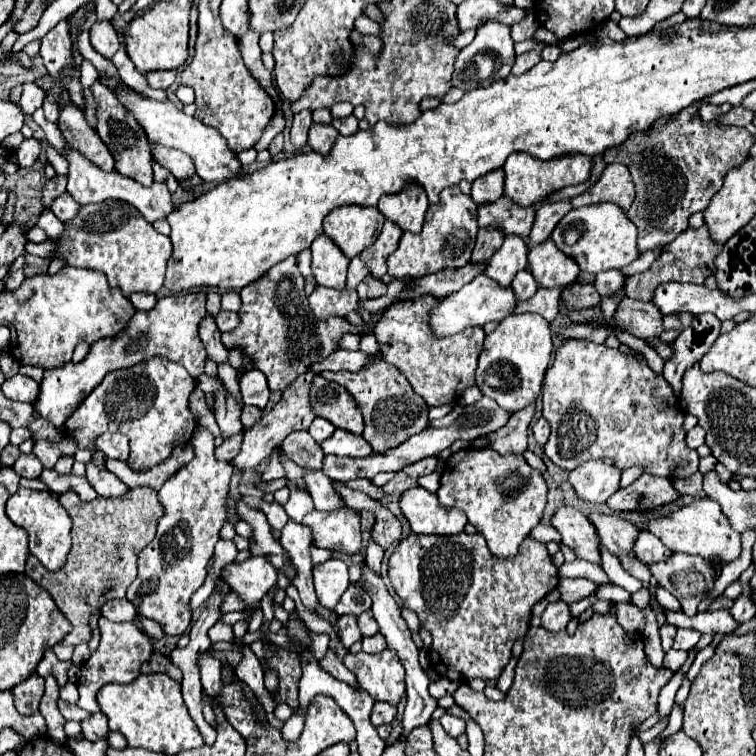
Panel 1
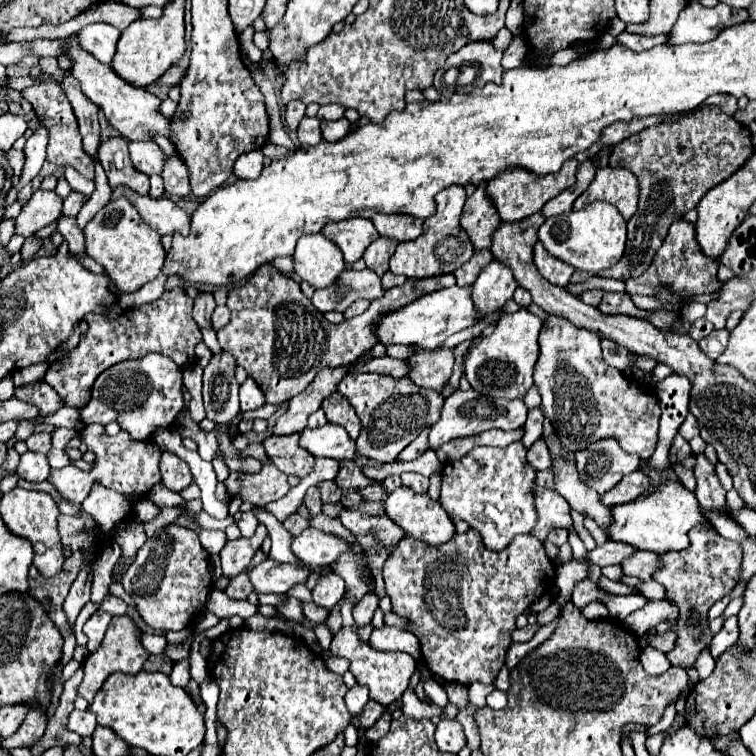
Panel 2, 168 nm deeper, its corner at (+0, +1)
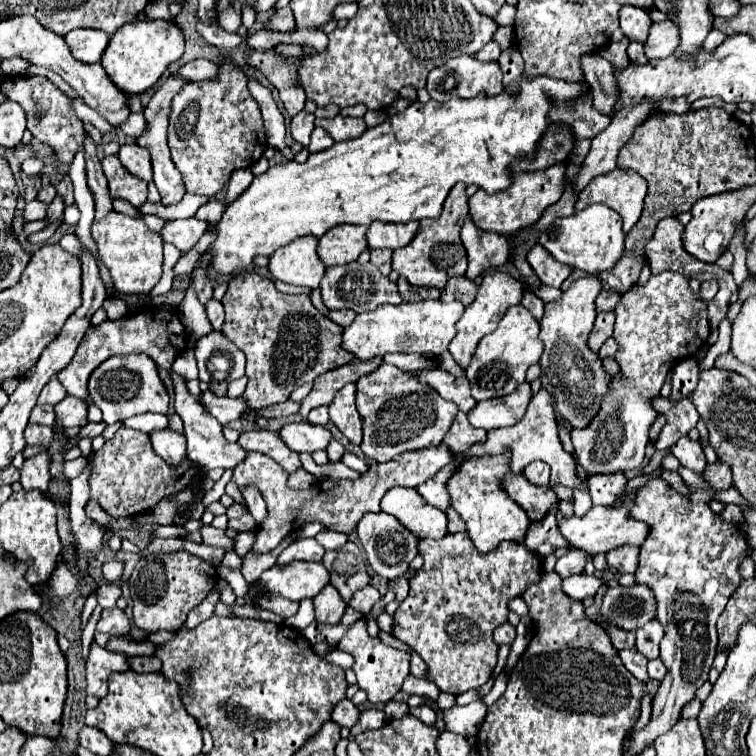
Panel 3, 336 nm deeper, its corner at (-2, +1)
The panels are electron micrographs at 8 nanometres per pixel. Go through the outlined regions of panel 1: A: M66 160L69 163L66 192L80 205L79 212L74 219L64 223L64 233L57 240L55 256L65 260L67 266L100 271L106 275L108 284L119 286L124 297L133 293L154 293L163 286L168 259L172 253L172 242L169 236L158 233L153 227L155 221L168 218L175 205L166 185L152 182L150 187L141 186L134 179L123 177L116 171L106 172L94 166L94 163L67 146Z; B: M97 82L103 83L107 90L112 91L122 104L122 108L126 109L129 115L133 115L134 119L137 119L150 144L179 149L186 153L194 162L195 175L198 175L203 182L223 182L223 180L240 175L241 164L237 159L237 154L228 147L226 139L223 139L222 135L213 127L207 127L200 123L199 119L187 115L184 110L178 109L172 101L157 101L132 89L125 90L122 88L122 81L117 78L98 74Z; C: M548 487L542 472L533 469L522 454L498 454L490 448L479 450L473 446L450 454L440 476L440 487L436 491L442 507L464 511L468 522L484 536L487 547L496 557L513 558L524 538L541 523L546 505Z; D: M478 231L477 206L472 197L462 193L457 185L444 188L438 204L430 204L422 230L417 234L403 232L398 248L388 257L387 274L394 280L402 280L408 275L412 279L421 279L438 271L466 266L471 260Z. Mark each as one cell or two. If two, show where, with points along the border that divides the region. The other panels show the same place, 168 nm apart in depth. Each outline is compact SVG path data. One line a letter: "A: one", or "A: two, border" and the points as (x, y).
A: two, border (80, 206), (101, 202), (109, 198), (123, 200), (129, 202), (152, 224)
B: one
C: one
D: one

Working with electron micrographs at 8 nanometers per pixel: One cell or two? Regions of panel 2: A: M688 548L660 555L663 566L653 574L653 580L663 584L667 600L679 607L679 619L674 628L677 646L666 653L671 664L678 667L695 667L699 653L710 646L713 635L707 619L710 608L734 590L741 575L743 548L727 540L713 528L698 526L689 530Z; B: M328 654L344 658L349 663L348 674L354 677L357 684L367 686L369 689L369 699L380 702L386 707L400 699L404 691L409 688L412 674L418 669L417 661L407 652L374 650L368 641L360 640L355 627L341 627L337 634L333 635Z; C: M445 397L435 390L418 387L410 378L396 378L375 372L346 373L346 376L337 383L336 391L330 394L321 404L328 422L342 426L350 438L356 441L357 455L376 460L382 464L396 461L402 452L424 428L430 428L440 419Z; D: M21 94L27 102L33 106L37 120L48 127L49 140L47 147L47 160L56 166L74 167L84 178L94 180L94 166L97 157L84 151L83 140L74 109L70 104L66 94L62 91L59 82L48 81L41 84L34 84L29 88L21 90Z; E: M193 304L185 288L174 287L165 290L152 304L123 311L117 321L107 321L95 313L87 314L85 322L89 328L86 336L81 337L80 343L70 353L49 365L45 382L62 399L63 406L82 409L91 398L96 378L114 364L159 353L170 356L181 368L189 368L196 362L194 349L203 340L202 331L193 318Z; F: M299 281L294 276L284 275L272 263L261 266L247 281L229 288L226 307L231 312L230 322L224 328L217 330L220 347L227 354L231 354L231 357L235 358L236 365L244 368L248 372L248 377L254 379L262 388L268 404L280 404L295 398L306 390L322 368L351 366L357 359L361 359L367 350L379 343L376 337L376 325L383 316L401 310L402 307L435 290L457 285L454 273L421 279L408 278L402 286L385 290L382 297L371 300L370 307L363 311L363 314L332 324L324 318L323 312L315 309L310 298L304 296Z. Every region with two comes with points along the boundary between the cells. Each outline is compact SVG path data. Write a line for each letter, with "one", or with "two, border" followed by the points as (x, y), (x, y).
A: one
B: one
C: two, border (335, 391), (339, 392), (349, 401), (360, 420), (360, 428), (356, 440)
D: one
E: one
F: one

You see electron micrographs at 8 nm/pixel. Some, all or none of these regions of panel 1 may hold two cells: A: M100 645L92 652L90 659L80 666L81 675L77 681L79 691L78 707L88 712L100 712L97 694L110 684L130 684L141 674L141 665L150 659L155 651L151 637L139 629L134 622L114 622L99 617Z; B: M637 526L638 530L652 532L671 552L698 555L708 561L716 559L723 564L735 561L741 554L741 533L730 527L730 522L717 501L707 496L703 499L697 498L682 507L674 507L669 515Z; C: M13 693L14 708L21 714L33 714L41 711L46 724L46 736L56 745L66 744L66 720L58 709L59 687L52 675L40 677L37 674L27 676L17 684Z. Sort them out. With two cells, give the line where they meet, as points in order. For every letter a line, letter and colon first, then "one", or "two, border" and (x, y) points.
A: one
B: one
C: two, border (44, 677), (43, 695), (38, 703), (39, 709)

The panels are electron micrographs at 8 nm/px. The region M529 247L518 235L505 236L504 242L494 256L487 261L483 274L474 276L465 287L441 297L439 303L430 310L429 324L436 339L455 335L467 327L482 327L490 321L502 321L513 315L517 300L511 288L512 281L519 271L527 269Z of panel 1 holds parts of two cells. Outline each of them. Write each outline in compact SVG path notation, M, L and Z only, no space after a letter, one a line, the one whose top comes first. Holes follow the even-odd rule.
M518 235L505 236L498 251L487 261L483 274L500 287L511 287L516 274L527 269L528 251L529 247Z
M476 275L459 291L453 291L446 297L441 297L439 303L434 306L433 310L430 310L430 330L436 339L444 339L444 337L455 335L467 327L482 327L490 321L500 322L509 315L513 315L516 303L517 300L511 287L500 287L487 275Z

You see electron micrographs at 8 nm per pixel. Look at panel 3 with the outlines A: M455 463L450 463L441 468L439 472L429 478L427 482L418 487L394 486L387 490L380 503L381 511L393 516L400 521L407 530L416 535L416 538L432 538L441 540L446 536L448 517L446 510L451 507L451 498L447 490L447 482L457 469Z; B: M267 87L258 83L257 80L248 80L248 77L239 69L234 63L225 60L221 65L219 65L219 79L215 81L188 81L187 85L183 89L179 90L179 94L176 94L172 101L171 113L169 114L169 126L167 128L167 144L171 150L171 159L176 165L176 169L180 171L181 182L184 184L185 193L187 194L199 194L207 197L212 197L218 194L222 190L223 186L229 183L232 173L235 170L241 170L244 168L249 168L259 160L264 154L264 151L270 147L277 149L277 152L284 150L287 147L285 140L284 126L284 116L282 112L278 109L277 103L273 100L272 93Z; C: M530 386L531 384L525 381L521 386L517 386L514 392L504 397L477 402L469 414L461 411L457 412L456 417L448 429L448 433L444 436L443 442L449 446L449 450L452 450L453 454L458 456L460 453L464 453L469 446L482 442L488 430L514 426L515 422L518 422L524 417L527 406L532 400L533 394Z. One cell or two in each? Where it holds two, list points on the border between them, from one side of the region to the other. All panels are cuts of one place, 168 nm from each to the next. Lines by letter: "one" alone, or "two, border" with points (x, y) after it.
A: two, border (416, 487), (415, 489), (418, 493), (429, 504), (445, 512)
B: two, border (249, 81), (246, 84), (247, 89), (259, 107), (265, 141), (269, 145)
C: two, border (468, 414), (468, 420), (472, 425), (477, 428), (483, 428), (486, 431)

